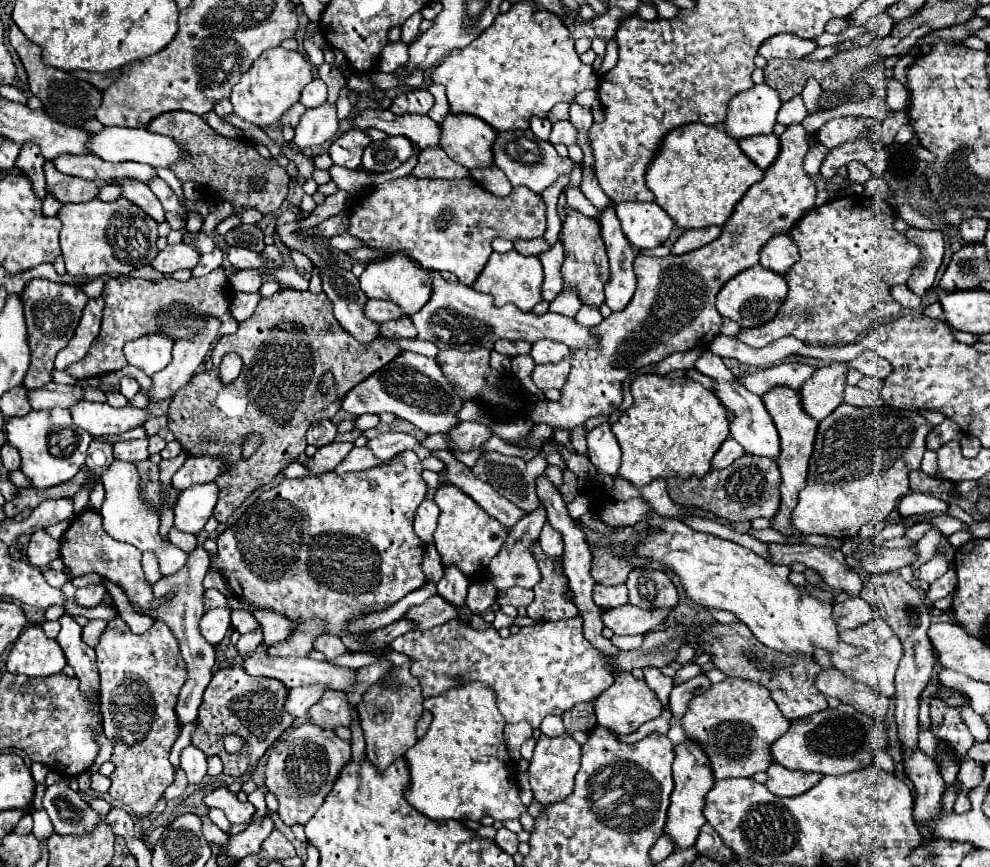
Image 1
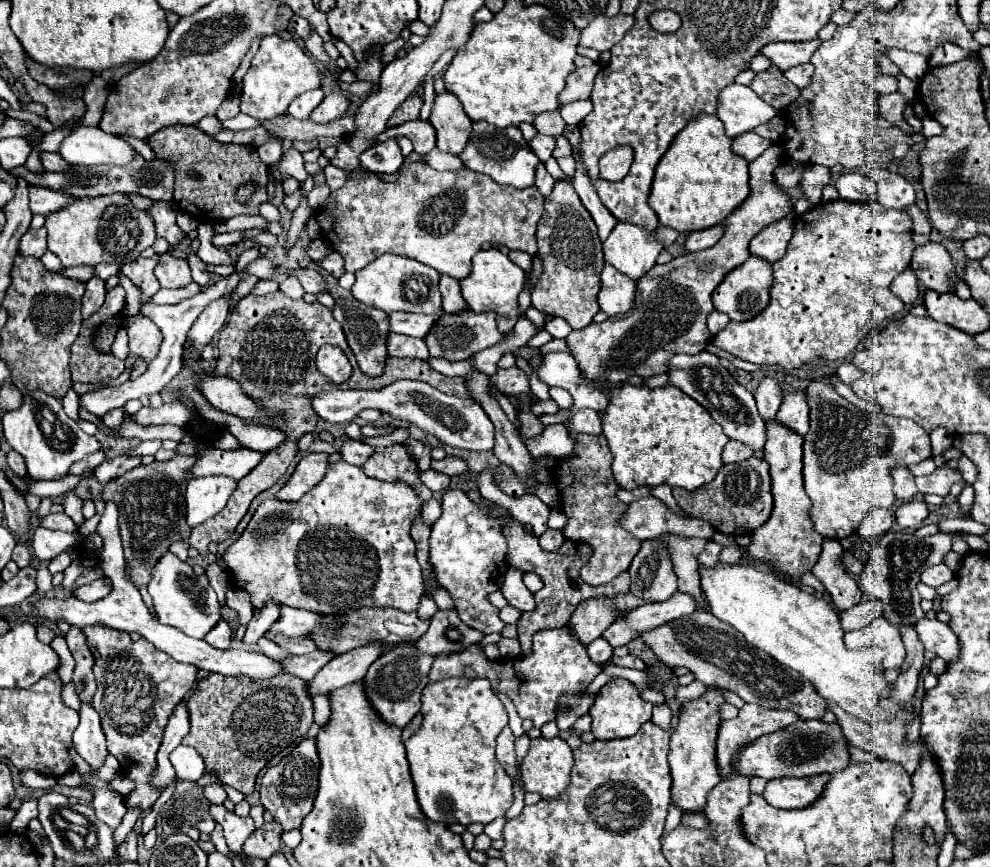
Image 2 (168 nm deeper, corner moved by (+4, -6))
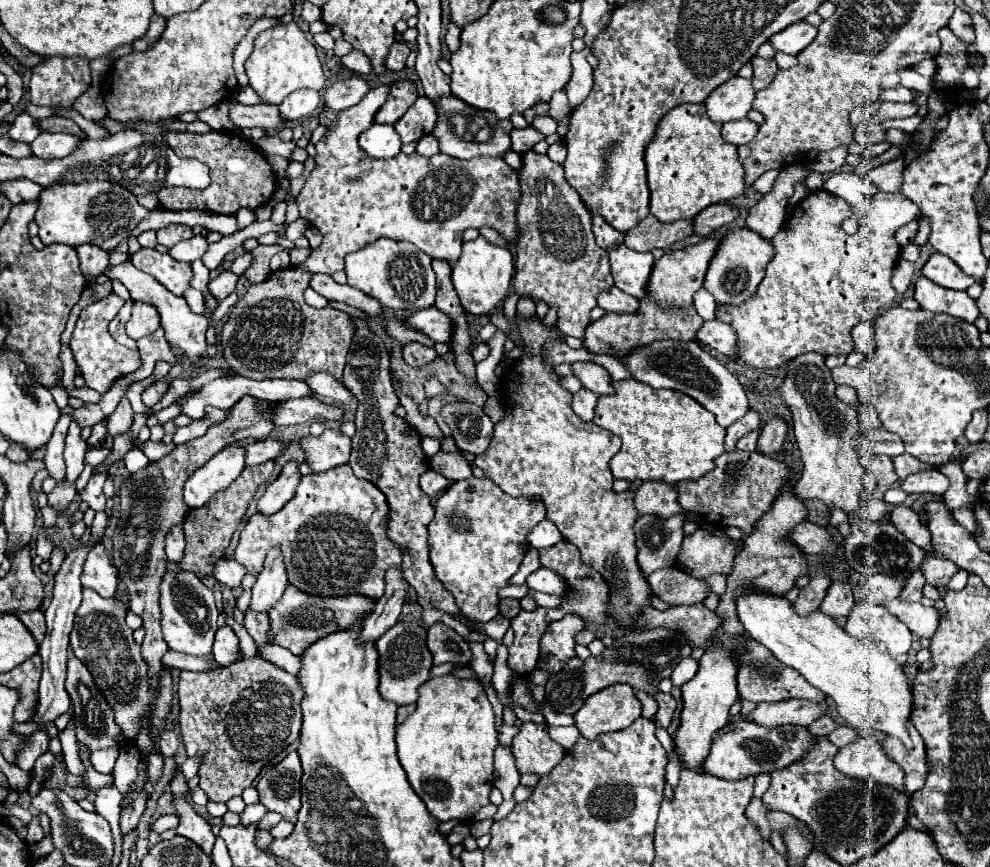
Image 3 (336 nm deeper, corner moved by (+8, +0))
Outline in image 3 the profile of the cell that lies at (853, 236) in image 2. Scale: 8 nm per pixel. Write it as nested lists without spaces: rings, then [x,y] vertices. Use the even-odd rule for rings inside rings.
[[[827,191],[809,193],[795,207],[793,215],[789,221],[785,221],[775,239],[771,239],[775,255],[771,263],[767,263],[765,277],[759,283],[755,295],[741,305],[717,305],[715,317],[729,323],[737,331],[741,359],[745,363],[757,369],[769,369],[811,351],[821,353],[823,357],[849,355],[853,351],[851,329],[859,321],[873,321],[875,315],[881,315],[887,307],[893,305],[897,293],[891,285],[891,273],[899,259],[899,243],[895,241],[895,231],[901,225],[917,219],[919,207],[915,207],[915,203],[905,199],[901,193],[879,191],[867,217],[855,217],[854,214],[854,219],[849,219],[851,215],[853,211],[843,199],[837,199]]]

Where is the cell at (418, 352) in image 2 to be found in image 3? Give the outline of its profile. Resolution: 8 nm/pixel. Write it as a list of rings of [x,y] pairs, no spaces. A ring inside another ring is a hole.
[[[409,343],[403,347],[403,359],[407,361],[407,365],[411,365],[415,369],[431,363],[435,357],[437,357],[437,353],[433,347],[423,347],[419,343]]]

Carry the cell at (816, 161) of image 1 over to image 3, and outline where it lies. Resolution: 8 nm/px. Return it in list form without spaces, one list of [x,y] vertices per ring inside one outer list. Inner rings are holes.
[[[771,169],[771,171],[767,171],[767,173],[763,173],[751,187],[757,191],[757,193],[761,193],[761,195],[765,195],[765,193],[769,193],[771,191],[771,187],[773,187],[773,181],[777,179],[777,175],[779,175],[779,171],[777,169]]]

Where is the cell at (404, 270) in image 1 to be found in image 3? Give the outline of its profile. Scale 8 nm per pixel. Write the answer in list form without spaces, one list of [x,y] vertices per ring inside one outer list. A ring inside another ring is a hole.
[[[379,237],[375,243],[367,243],[367,247],[345,255],[345,273],[351,287],[379,299],[385,309],[413,313],[431,307],[435,301],[435,273],[431,269],[431,257],[407,241]]]

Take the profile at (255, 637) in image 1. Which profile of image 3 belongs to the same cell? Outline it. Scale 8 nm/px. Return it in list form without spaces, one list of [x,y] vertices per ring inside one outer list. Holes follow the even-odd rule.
[[[273,547],[267,553],[263,571],[259,573],[259,577],[253,585],[251,609],[265,613],[275,601],[281,599],[285,587],[287,587],[287,571],[285,571],[285,563],[283,563],[283,553],[279,551],[279,547]]]

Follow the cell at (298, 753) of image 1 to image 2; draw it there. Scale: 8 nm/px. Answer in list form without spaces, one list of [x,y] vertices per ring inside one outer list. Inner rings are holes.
[[[305,737],[287,757],[283,757],[277,765],[265,771],[261,779],[261,805],[267,811],[271,811],[273,819],[279,821],[279,825],[285,831],[299,829],[303,819],[313,809],[317,787],[319,787],[319,753],[315,737]]]

